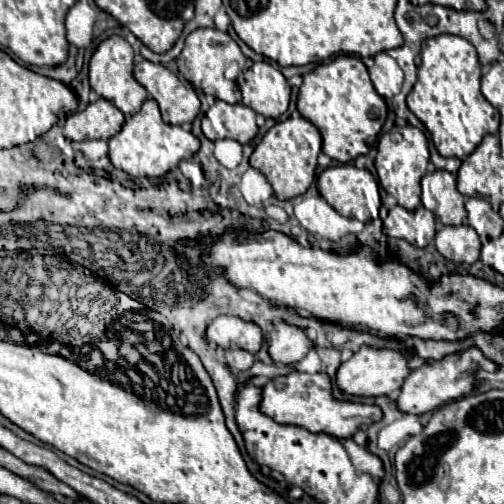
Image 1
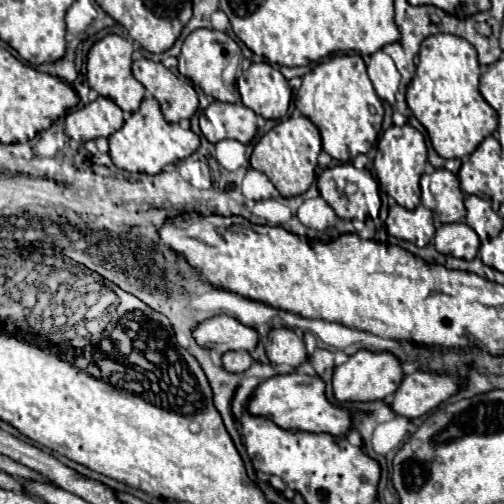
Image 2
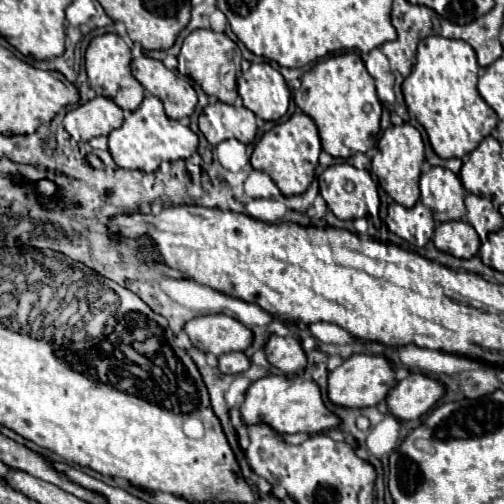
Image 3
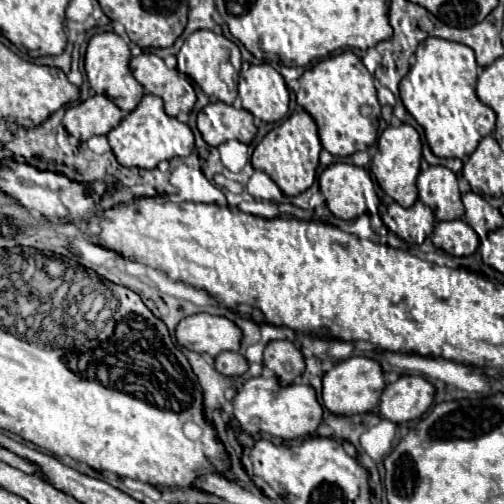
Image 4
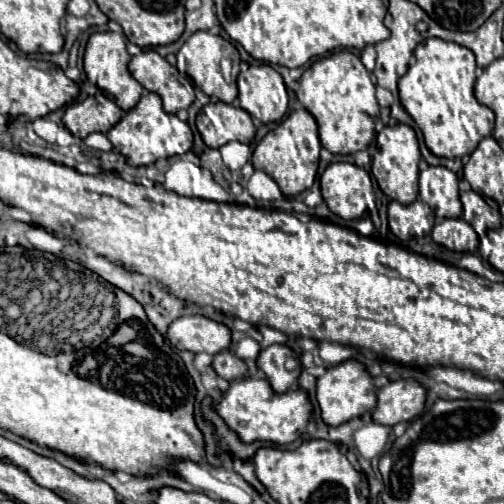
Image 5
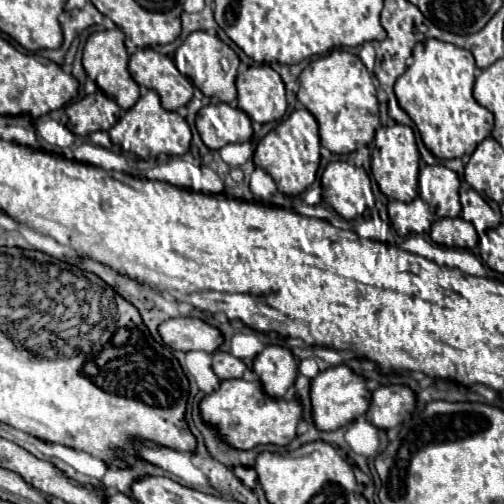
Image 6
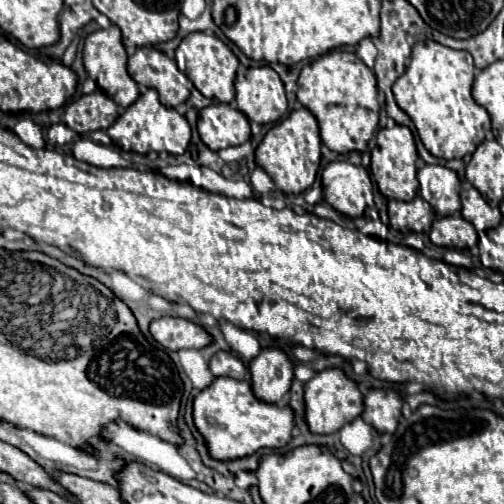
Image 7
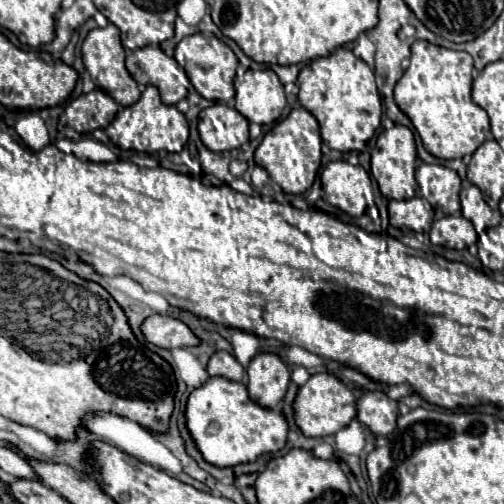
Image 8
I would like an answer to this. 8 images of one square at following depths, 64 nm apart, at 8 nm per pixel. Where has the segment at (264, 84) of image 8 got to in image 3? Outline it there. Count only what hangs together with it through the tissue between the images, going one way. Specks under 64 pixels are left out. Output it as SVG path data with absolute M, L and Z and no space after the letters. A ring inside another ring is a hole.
M268 62L252 64L240 74L238 94L244 106L262 120L280 120L288 112L290 88L282 74Z

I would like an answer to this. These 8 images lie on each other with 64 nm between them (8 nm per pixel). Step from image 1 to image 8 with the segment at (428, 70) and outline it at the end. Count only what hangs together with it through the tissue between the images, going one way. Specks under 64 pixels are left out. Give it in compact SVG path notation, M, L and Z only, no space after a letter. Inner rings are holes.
M416 40L412 44L410 66L394 86L398 108L412 120L424 148L436 158L464 158L472 154L490 132L488 114L470 98L472 70L472 56L468 52L456 52L426 40Z

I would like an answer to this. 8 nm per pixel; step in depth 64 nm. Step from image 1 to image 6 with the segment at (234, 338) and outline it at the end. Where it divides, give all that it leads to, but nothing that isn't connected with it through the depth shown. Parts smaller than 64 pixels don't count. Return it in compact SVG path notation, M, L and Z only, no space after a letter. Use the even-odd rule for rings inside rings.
M200 318L166 320L160 324L160 336L170 348L182 352L190 352L190 350L216 352L224 344L222 332Z

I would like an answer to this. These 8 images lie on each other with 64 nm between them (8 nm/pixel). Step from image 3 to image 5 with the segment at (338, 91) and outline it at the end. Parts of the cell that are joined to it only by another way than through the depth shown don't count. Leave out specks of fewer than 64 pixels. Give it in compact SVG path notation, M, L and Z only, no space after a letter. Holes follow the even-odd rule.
M342 50L318 58L302 74L300 90L296 96L298 102L316 118L320 142L332 154L352 154L358 150L366 150L374 140L380 106L376 102L370 72L364 68L362 60L356 54Z

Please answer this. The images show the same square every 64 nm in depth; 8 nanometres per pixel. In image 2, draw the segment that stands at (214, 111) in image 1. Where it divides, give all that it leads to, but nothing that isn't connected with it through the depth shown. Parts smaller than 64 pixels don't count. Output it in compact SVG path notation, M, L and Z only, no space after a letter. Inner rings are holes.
M212 102L200 114L199 126L206 139L213 144L224 139L248 144L256 134L256 114L244 104Z

